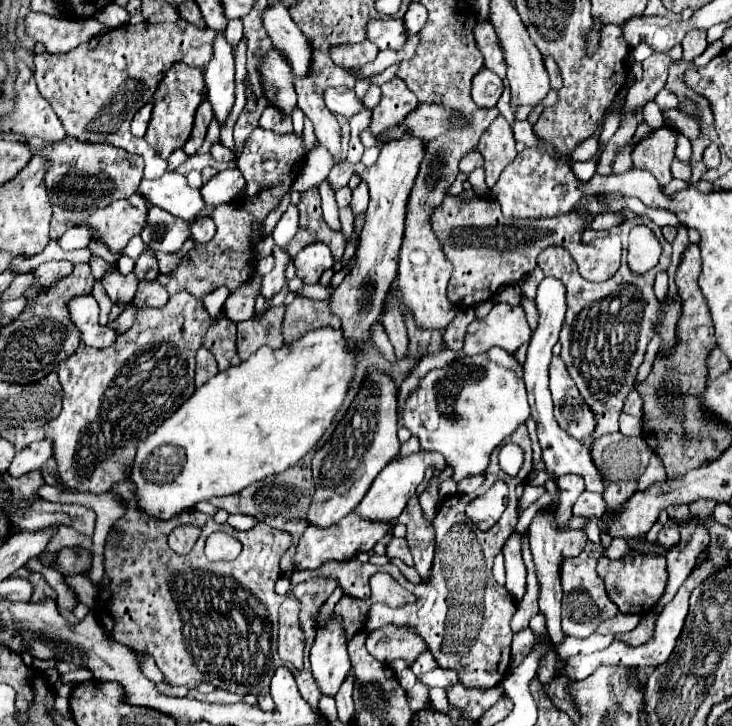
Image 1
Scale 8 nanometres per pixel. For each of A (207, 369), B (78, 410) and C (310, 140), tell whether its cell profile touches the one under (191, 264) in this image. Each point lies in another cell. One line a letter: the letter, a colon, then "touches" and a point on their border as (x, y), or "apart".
A: apart
B: touches (188, 292)
C: touches (303, 144)

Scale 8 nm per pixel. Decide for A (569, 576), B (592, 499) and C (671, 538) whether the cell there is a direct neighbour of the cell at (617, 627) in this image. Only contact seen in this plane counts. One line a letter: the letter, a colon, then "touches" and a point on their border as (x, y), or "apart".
A: touches (605, 619)
B: apart
C: apart

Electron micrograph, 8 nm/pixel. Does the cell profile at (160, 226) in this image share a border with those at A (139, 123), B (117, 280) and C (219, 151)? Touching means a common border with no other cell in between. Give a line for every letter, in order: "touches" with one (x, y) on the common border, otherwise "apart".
A: apart
B: apart
C: apart

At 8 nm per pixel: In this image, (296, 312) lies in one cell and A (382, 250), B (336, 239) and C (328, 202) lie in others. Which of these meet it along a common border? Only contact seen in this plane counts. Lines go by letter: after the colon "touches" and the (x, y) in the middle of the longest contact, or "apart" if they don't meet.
A: touches (335, 312)
B: apart
C: apart

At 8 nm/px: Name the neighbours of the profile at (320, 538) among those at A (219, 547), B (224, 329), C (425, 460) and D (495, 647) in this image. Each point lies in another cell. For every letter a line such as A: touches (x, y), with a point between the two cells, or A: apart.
A: apart
B: apart
C: touches (373, 519)
D: touches (323, 562)

